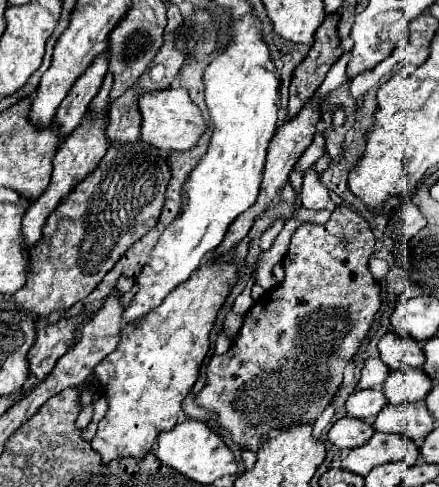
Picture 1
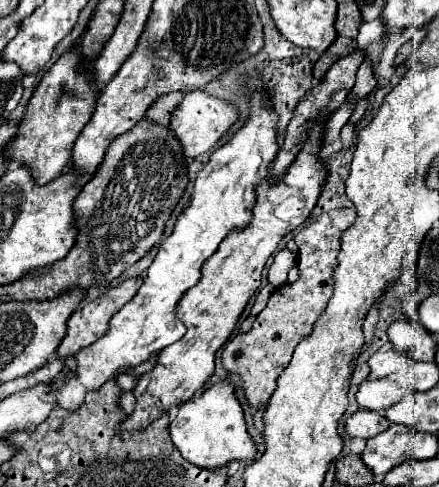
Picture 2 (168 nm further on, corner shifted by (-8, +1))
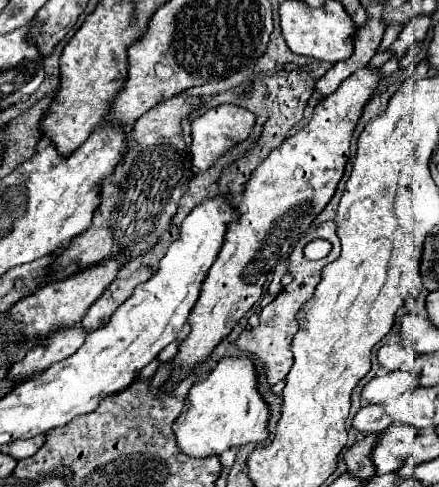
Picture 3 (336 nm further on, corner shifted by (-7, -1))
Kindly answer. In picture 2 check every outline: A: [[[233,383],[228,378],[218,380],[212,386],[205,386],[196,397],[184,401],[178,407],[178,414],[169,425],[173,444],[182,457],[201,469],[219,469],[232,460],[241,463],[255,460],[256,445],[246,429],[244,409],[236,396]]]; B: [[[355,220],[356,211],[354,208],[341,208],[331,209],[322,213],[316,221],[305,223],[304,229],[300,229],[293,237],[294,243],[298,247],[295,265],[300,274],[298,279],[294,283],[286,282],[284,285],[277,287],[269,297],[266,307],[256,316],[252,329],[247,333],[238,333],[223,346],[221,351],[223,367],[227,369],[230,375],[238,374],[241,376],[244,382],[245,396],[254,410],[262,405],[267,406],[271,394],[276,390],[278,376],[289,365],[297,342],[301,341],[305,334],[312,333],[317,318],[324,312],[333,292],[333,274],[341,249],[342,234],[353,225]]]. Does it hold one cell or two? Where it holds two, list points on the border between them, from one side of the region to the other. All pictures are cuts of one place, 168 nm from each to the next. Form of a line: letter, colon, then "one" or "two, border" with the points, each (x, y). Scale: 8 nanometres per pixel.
A: one
B: one

